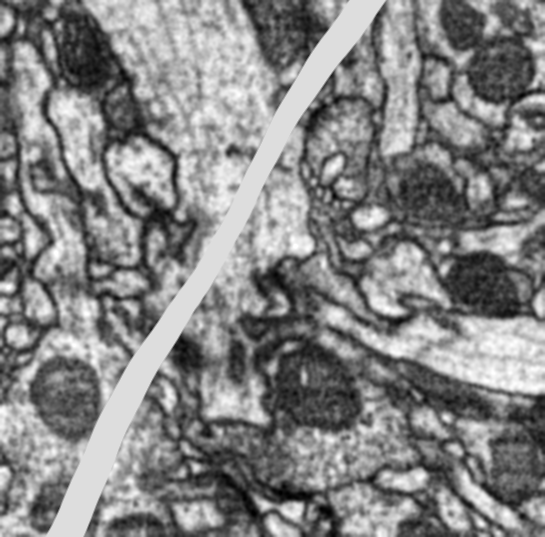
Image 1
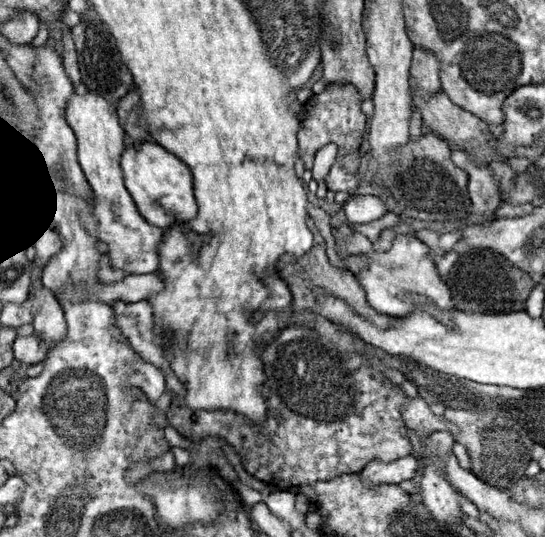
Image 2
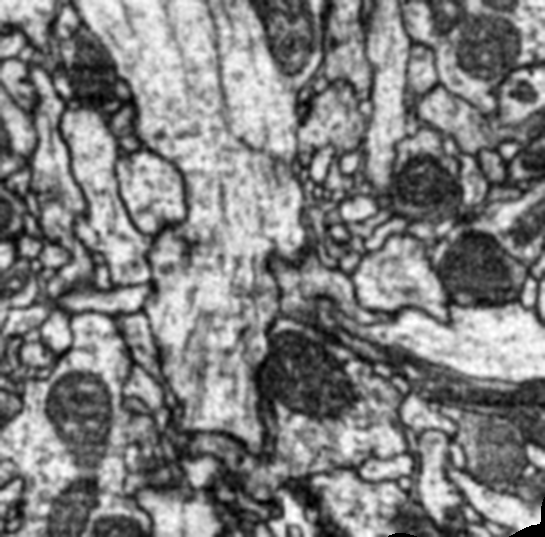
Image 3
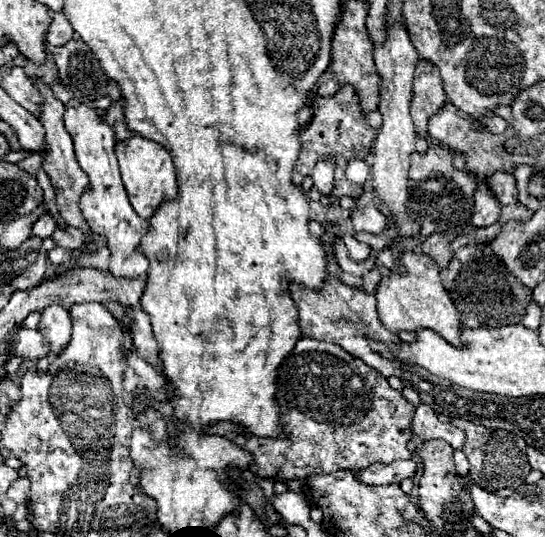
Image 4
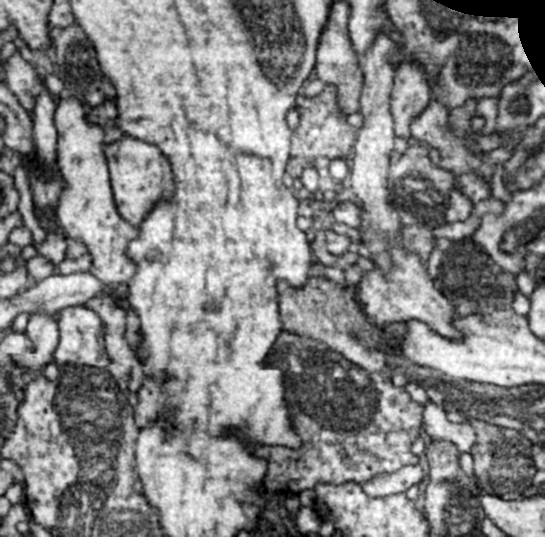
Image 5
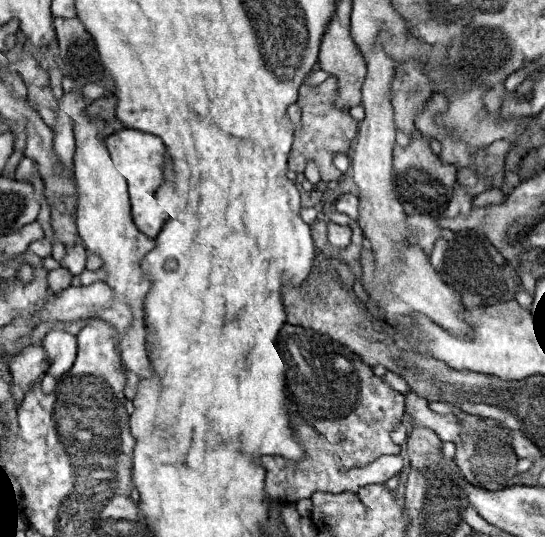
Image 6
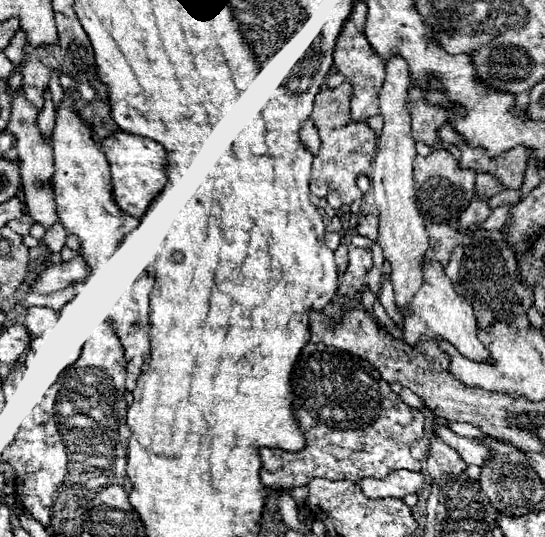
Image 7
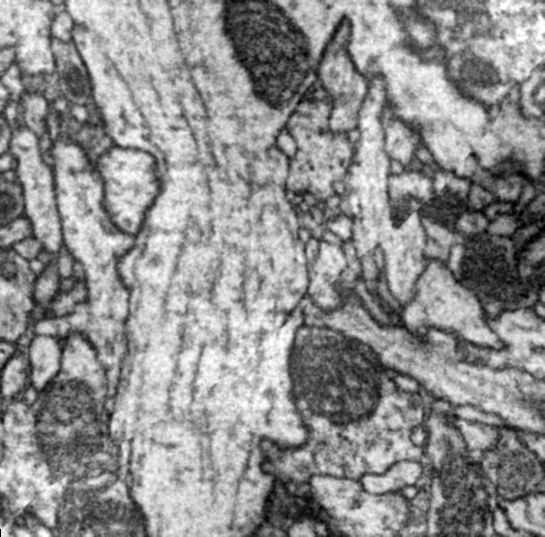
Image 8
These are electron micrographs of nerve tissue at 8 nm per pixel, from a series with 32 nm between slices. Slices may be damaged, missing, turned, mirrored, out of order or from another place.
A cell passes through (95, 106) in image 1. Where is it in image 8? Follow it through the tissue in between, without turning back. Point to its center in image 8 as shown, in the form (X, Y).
(98, 245)

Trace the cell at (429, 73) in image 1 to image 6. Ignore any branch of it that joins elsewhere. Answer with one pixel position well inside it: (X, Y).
(412, 90)

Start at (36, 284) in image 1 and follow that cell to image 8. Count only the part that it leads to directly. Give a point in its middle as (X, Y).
(45, 353)

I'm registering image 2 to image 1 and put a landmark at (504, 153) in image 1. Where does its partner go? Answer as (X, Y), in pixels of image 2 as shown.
(505, 148)

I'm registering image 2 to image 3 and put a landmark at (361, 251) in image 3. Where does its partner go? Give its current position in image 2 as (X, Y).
(370, 254)

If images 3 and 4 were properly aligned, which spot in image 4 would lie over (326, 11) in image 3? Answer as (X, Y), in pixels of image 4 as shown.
(331, 15)

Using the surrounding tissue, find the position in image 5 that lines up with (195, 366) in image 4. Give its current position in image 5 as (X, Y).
(183, 359)

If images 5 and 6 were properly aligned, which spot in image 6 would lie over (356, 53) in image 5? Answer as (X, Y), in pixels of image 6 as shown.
(358, 44)

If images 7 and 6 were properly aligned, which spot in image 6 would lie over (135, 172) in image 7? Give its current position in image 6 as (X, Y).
(133, 170)

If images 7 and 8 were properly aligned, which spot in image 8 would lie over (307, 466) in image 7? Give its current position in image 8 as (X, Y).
(309, 460)

